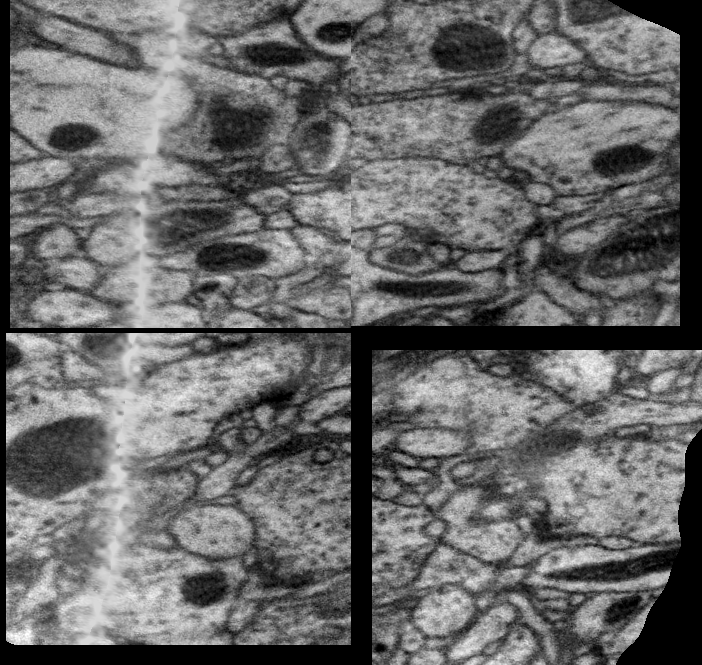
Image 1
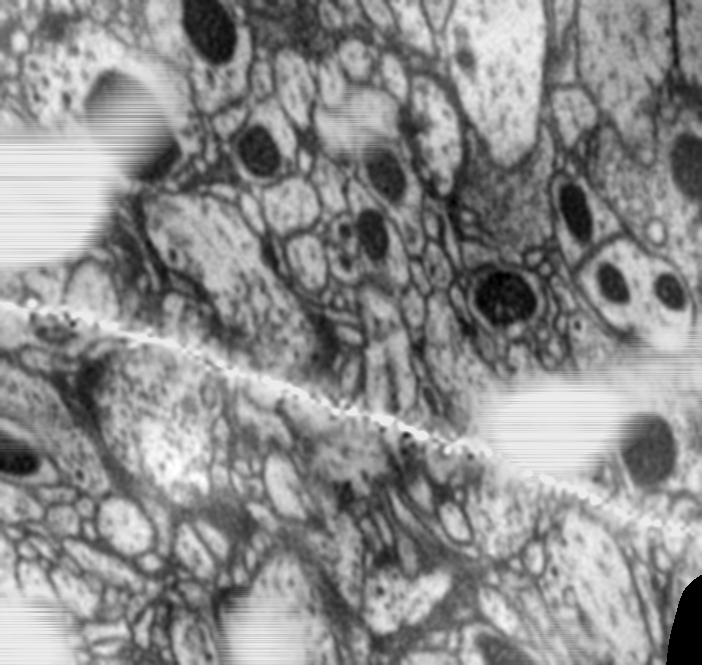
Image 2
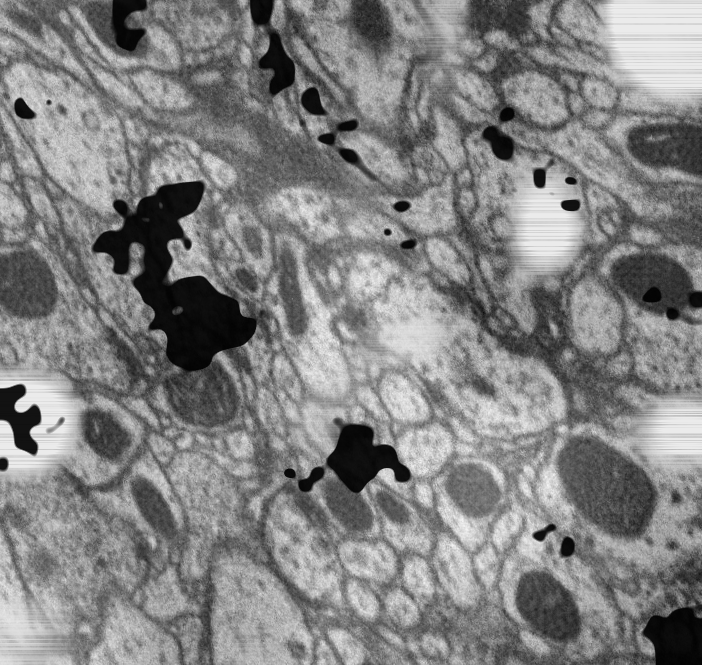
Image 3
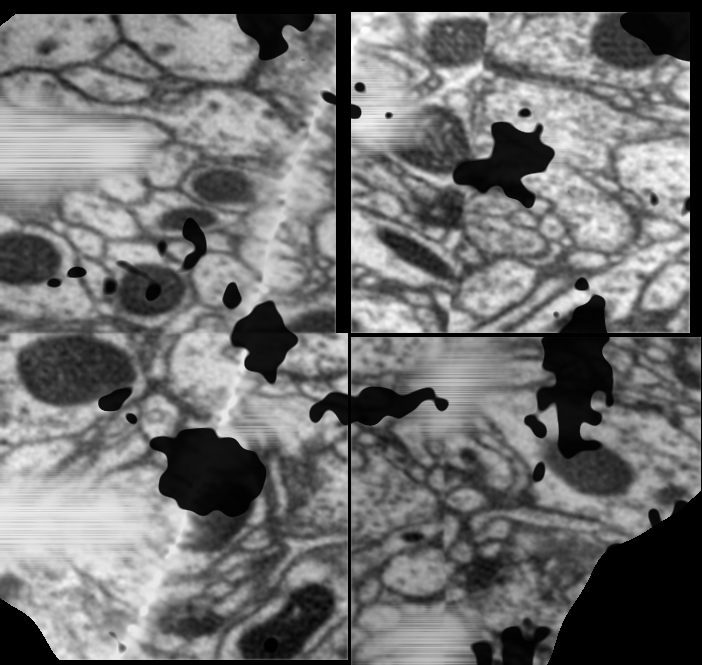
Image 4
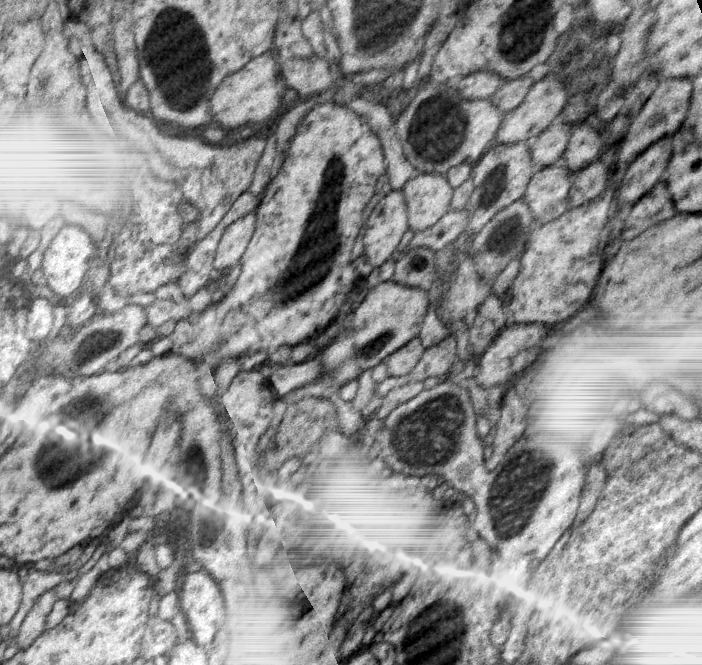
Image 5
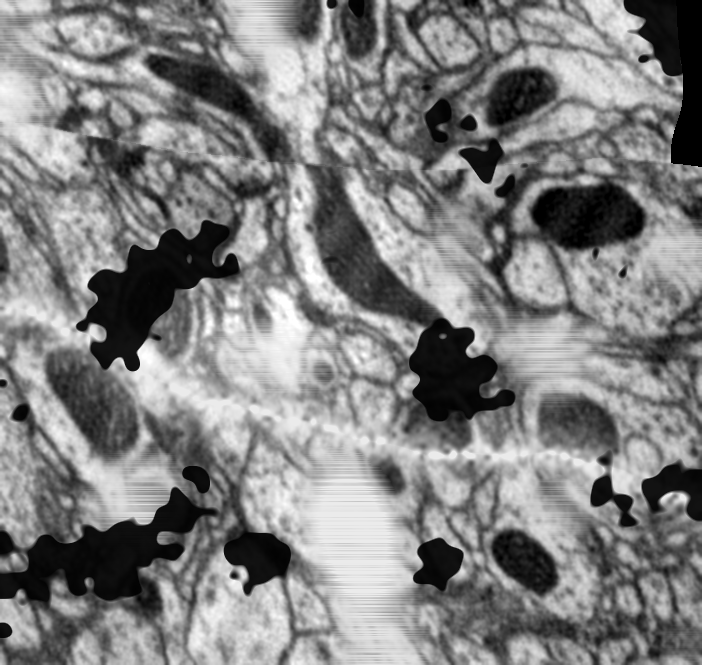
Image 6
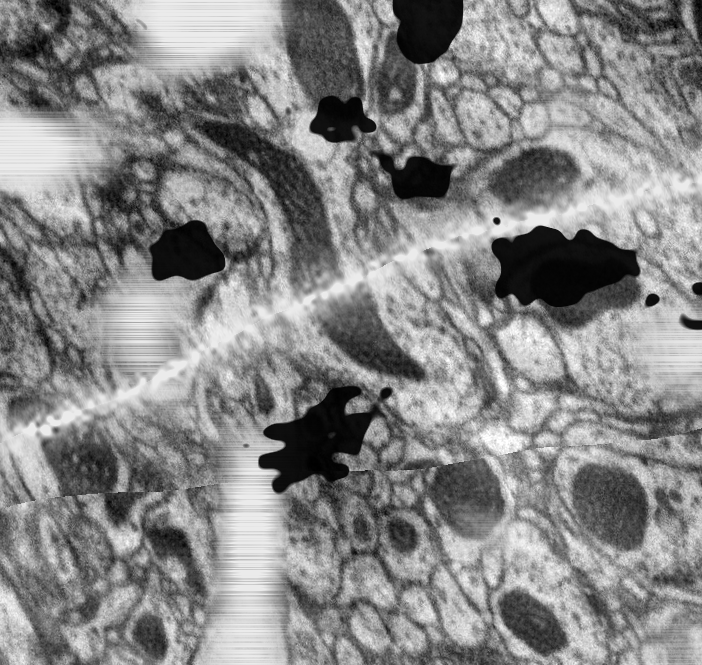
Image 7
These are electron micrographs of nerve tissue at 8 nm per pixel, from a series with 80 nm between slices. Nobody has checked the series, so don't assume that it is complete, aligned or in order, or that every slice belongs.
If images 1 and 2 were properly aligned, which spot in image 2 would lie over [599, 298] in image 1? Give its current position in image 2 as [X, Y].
[449, 645]

